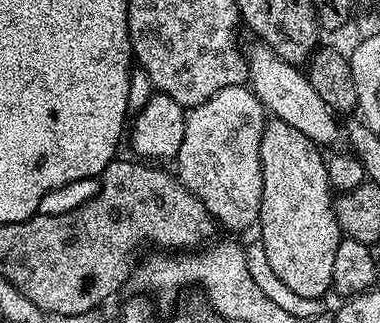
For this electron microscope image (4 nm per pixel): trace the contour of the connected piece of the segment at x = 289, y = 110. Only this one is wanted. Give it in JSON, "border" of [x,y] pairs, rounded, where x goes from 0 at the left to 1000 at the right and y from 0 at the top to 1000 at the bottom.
{"border":[[[666,133],[655,164],[650,152],[650,198],[655,207],[653,272],[663,276],[687,322],[726,372],[766,381],[776,406],[797,406],[808,430],[818,430],[837,452],[858,455],[892,424],[889,365],[871,331],[839,307],[829,269],[818,269],[811,235],[784,204],[755,195],[724,170],[700,139]]]}

